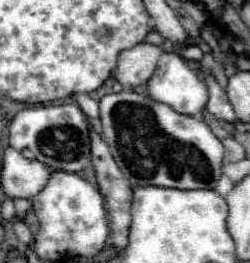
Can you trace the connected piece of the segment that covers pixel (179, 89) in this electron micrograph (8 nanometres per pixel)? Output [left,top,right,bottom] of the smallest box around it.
[146,53,208,117]

